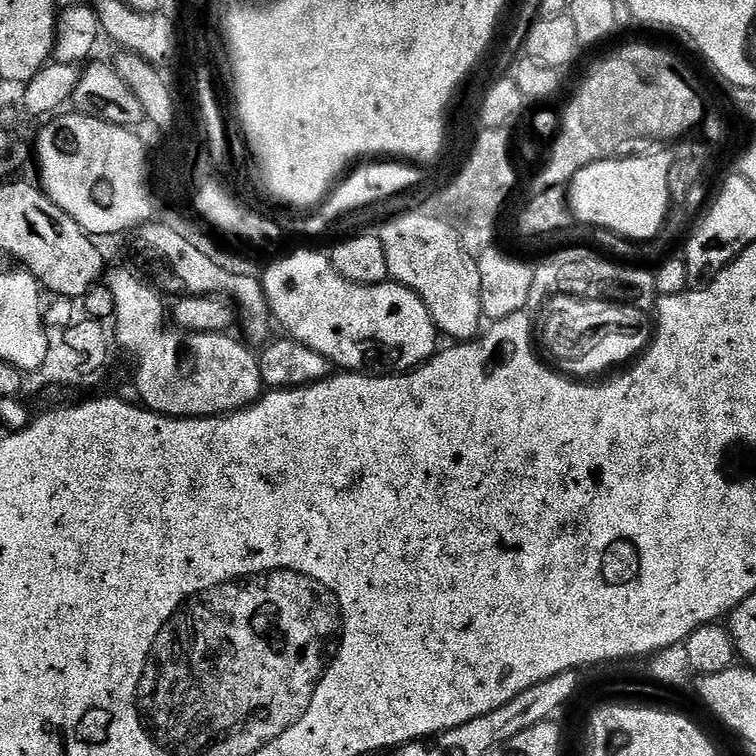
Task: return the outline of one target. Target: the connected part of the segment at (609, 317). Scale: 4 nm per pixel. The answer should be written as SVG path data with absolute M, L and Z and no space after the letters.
M604 298L553 299L547 305L548 313L544 316L544 348L548 351L547 359L569 377L592 378L595 377L592 376L595 372L604 372L623 360L631 361L639 357L647 349L654 328L651 323L648 325L647 318L638 309L627 308L624 304L627 303L609 302Z

